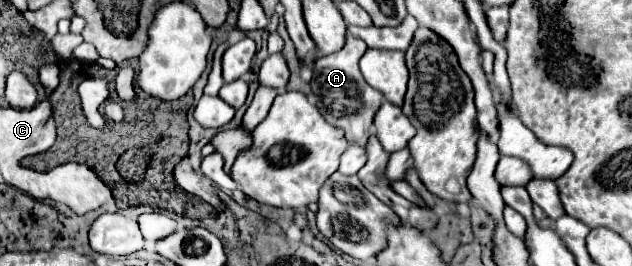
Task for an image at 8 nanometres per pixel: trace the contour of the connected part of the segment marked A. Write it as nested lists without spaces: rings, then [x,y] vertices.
[[[346,33],[346,45],[334,53],[326,55],[314,61],[312,65],[312,97],[316,101],[318,111],[324,115],[324,119],[340,129],[344,129],[346,139],[354,141],[358,145],[366,145],[368,139],[368,129],[372,123],[374,113],[382,105],[382,95],[380,91],[372,89],[368,83],[364,83],[364,77],[360,73],[358,61],[366,51],[366,43],[350,33]]]

